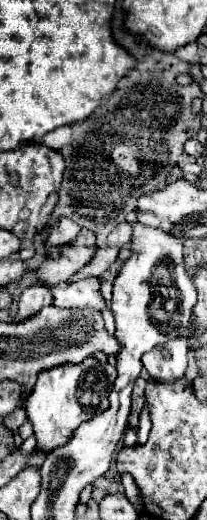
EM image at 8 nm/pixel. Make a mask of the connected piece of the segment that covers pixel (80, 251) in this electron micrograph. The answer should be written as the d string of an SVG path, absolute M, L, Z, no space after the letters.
M83 229L73 241L73 249L69 253L61 253L55 261L43 261L37 269L39 281L45 285L57 285L61 281L69 281L77 271L81 271L97 251L97 237L91 229Z

